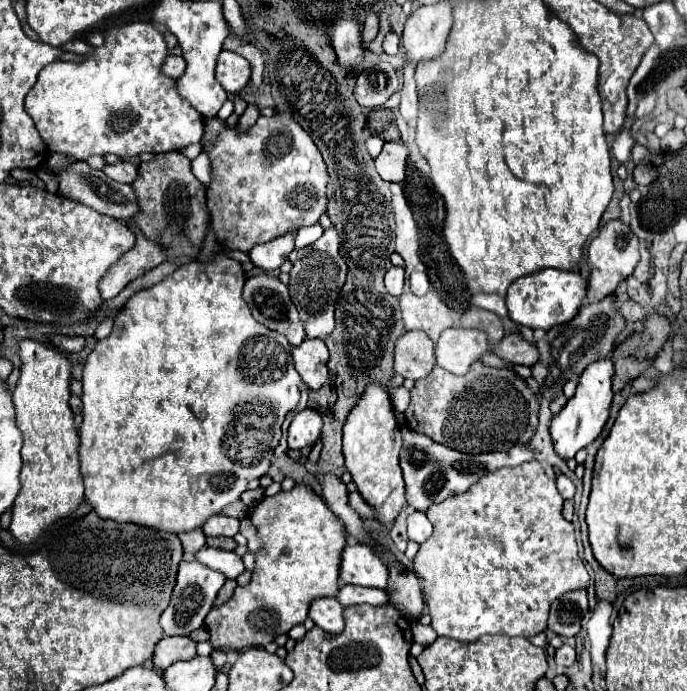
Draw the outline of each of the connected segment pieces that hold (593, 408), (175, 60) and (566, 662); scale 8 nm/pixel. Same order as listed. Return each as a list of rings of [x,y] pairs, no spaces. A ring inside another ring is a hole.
[[[610,358],[592,362],[590,366],[586,366],[578,378],[576,394],[568,400],[568,404],[562,408],[562,412],[554,416],[550,434],[552,434],[558,456],[562,456],[564,460],[574,458],[574,454],[580,448],[594,442],[598,438],[598,434],[602,432],[602,428],[608,420],[608,414],[610,414],[610,402],[614,396],[612,394],[612,376],[614,376],[614,366],[612,366]]]
[[[170,54],[170,56],[166,58],[164,66],[162,66],[162,72],[164,72],[166,76],[170,76],[170,78],[180,78],[180,76],[184,74],[184,70],[186,70],[184,58],[182,58],[182,56],[174,56],[174,54]]]
[[[562,644],[562,646],[556,650],[554,660],[556,660],[556,666],[560,666],[560,668],[564,668],[564,666],[572,666],[574,660],[576,660],[576,652],[574,652],[572,646]]]

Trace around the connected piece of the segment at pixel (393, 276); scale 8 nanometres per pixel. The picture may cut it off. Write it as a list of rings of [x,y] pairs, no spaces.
[[[392,266],[388,272],[386,272],[386,278],[384,278],[384,284],[386,284],[386,290],[392,294],[392,296],[400,296],[404,290],[404,268],[398,268],[398,266]]]

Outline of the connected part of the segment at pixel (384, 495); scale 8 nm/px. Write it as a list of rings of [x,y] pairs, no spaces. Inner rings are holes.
[[[372,382],[366,386],[364,394],[358,398],[358,402],[348,414],[348,420],[342,428],[342,442],[344,442],[346,470],[352,474],[360,494],[374,508],[376,520],[382,526],[392,524],[406,502],[402,470],[398,464],[398,454],[402,448],[402,434],[394,418],[388,390],[382,384]]]

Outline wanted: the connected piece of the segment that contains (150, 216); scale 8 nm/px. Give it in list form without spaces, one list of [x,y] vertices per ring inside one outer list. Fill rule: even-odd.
[[[166,152],[152,162],[138,166],[138,180],[132,184],[138,194],[140,214],[134,216],[146,238],[158,238],[162,246],[170,246],[170,258],[190,256],[198,258],[202,240],[206,236],[208,212],[204,202],[204,188],[190,170],[190,160],[182,152]]]

